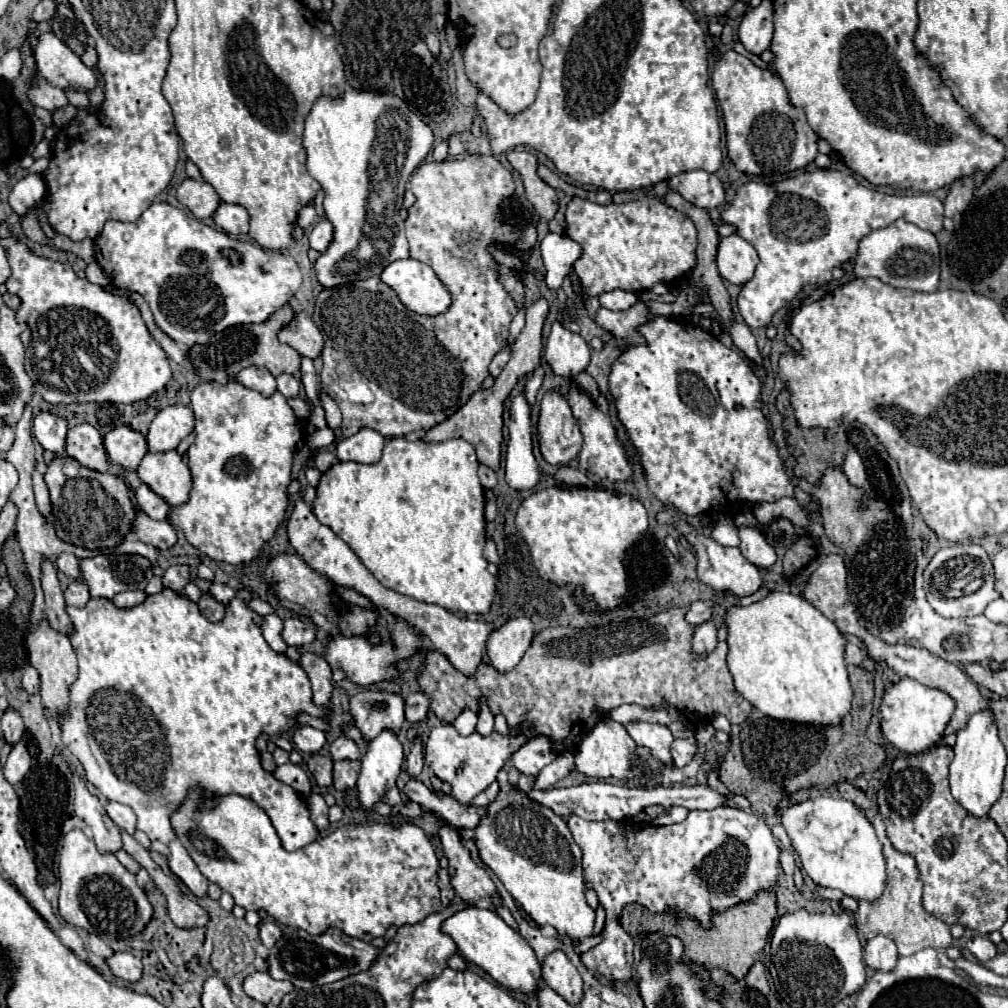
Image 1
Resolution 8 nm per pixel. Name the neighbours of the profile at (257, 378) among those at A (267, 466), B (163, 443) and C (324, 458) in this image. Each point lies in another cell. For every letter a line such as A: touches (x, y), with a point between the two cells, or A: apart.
A: touches (255, 390)
B: apart
C: apart

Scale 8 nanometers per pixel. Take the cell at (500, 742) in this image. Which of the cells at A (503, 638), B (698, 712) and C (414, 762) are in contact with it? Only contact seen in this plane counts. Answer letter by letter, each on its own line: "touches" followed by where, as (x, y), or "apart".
A: apart
B: touches (520, 730)
C: touches (423, 755)

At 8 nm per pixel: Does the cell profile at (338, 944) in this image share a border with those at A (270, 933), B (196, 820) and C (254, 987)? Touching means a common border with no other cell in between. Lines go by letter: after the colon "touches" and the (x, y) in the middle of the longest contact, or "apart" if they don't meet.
A: touches (275, 942)
B: touches (338, 930)
C: touches (281, 979)

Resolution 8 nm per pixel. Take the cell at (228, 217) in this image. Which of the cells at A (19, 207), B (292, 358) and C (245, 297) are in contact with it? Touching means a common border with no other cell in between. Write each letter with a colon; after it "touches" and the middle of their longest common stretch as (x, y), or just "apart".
A: apart
B: apart
C: touches (228, 233)

